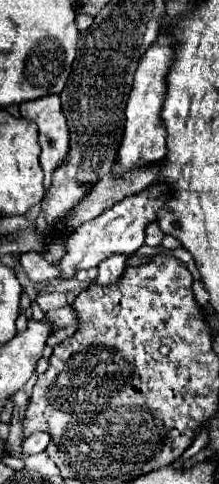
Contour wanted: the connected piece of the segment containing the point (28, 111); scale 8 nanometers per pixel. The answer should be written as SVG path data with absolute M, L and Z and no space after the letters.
M43 96L41 100L29 100L29 104L19 106L21 116L33 120L39 126L39 146L41 146L41 168L44 173L44 188L51 186L53 168L65 160L69 148L69 130L61 110L59 96Z

